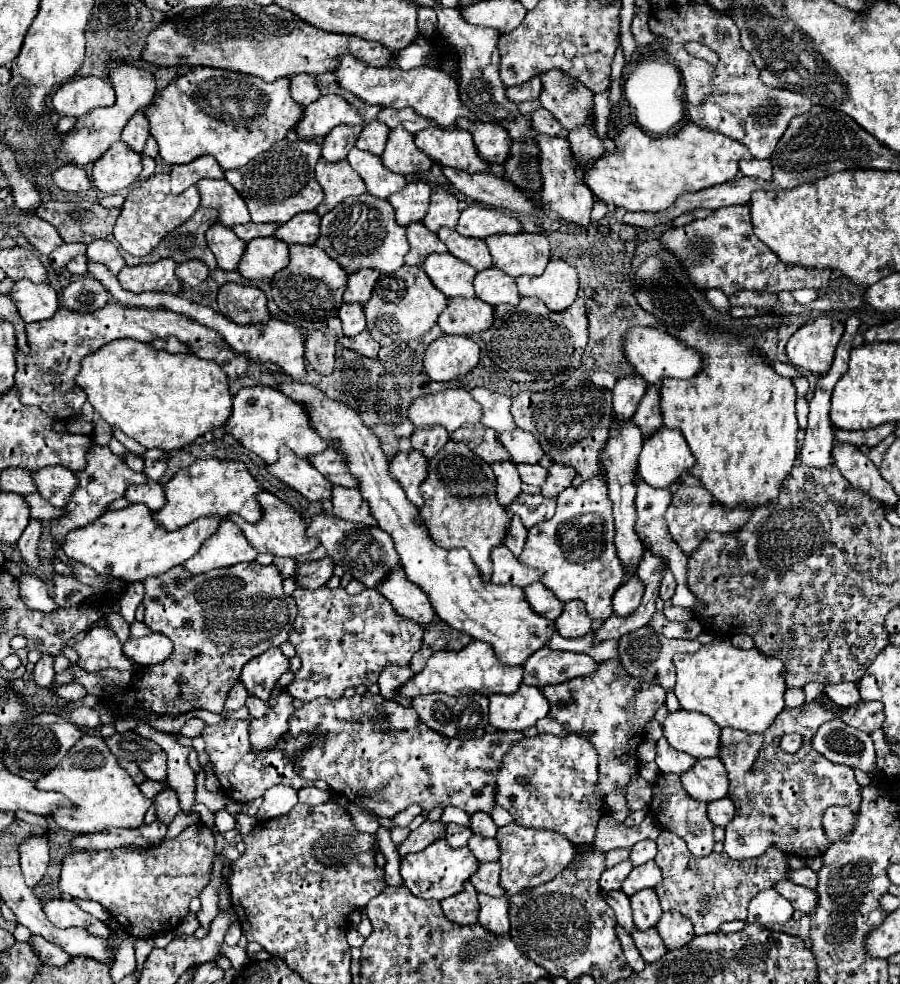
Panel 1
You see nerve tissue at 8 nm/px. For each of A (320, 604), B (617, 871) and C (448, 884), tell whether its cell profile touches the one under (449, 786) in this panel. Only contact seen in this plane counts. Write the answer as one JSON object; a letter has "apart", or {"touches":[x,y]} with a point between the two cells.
{"A":{"touches":[323,696]},"B":"apart","C":"apart"}

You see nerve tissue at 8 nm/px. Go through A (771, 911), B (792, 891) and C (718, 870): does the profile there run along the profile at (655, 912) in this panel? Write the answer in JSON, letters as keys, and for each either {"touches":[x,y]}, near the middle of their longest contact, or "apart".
{"A":"apart","B":"apart","C":{"touches":[658,899]}}

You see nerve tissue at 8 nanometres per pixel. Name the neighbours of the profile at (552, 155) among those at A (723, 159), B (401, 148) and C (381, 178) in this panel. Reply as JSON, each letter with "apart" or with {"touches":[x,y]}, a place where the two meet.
{"A":{"touches":[585,185]},"B":"apart","C":"apart"}

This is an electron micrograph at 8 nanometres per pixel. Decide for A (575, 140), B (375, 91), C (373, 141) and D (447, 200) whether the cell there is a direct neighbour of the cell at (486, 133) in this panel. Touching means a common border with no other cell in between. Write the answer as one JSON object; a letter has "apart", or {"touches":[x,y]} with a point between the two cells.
{"A":"apart","B":{"touches":[460,117]},"C":"apart","D":"apart"}

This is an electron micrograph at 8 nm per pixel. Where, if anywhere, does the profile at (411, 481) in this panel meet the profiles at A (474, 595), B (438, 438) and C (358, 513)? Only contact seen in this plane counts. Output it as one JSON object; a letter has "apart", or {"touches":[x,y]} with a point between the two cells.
{"A":{"touches":[401,486]},"B":{"touches":[421,452]},"C":"apart"}

